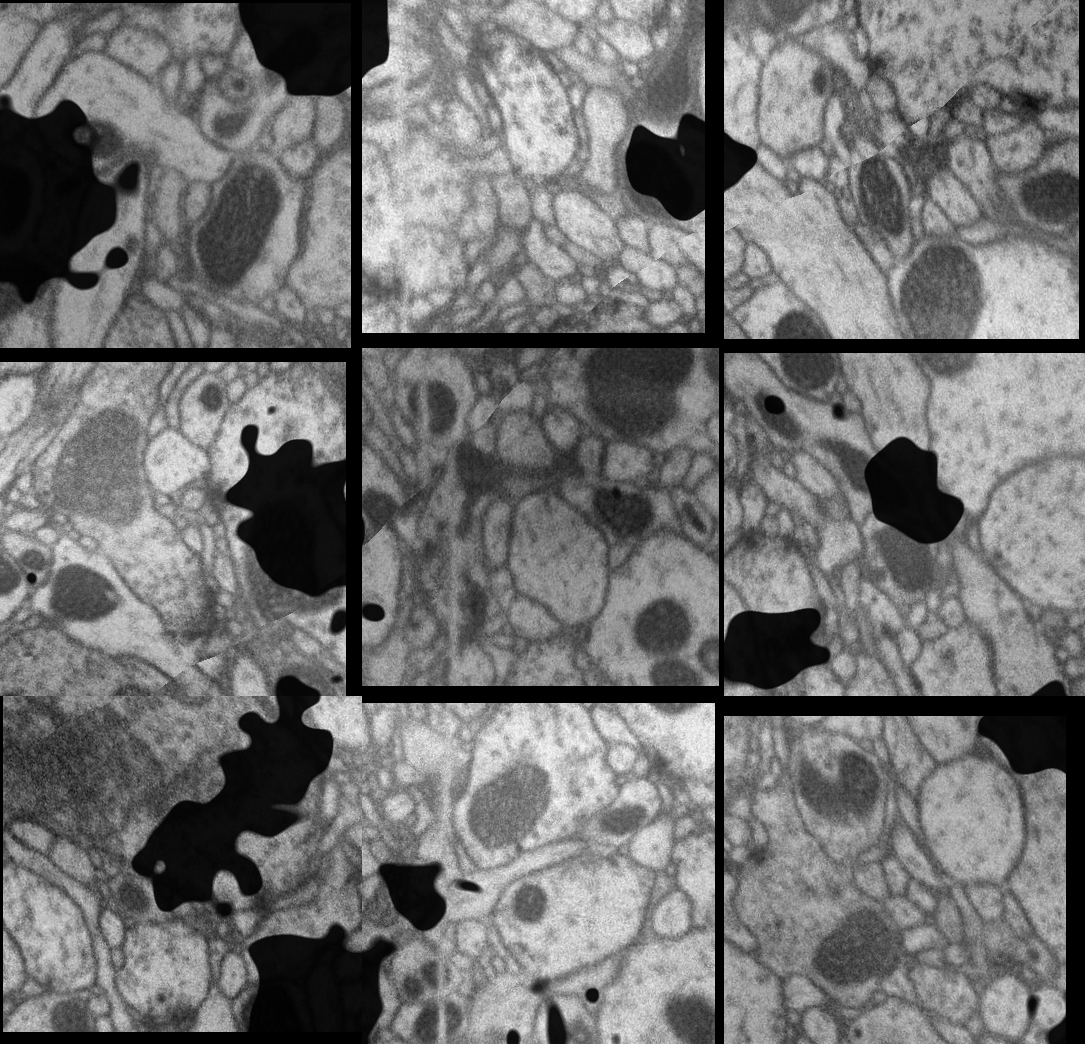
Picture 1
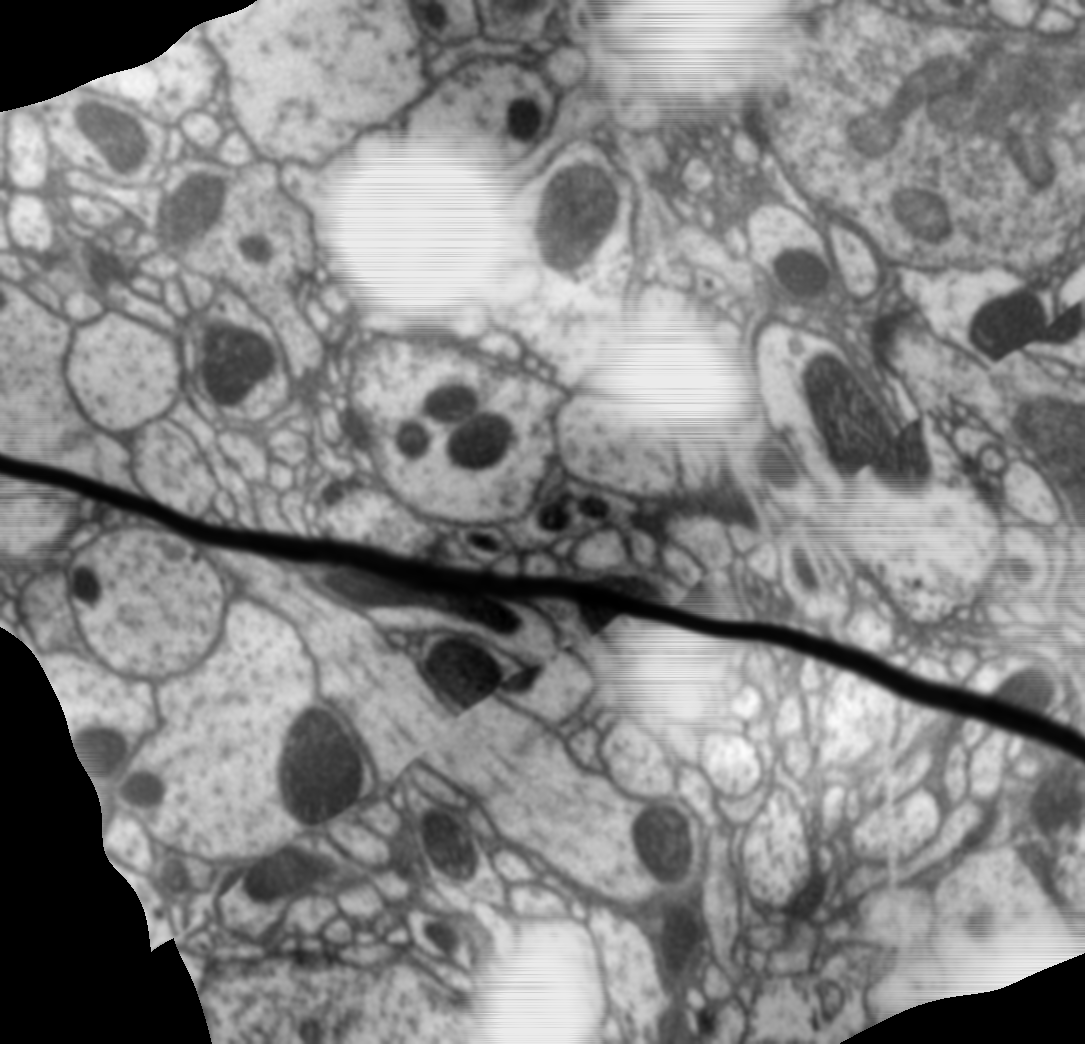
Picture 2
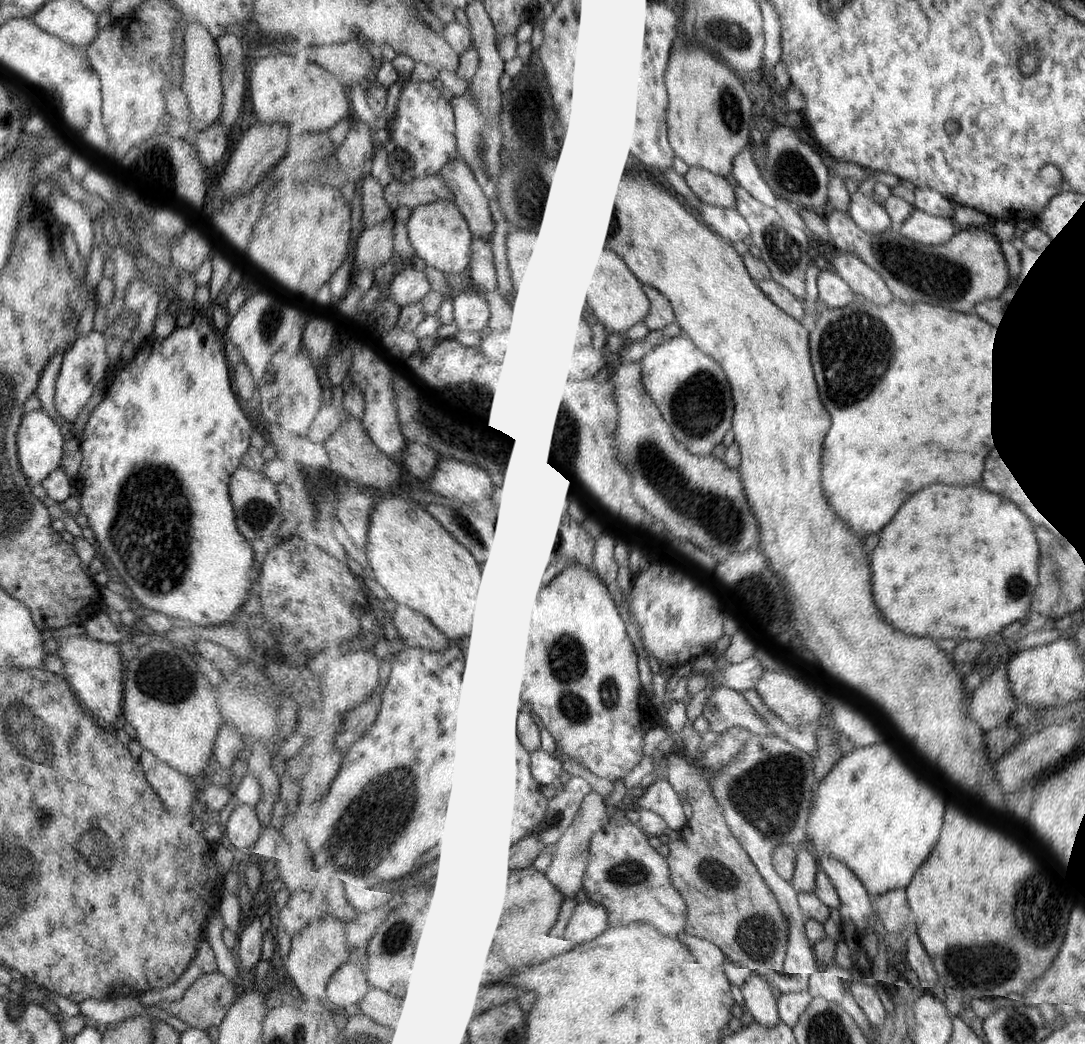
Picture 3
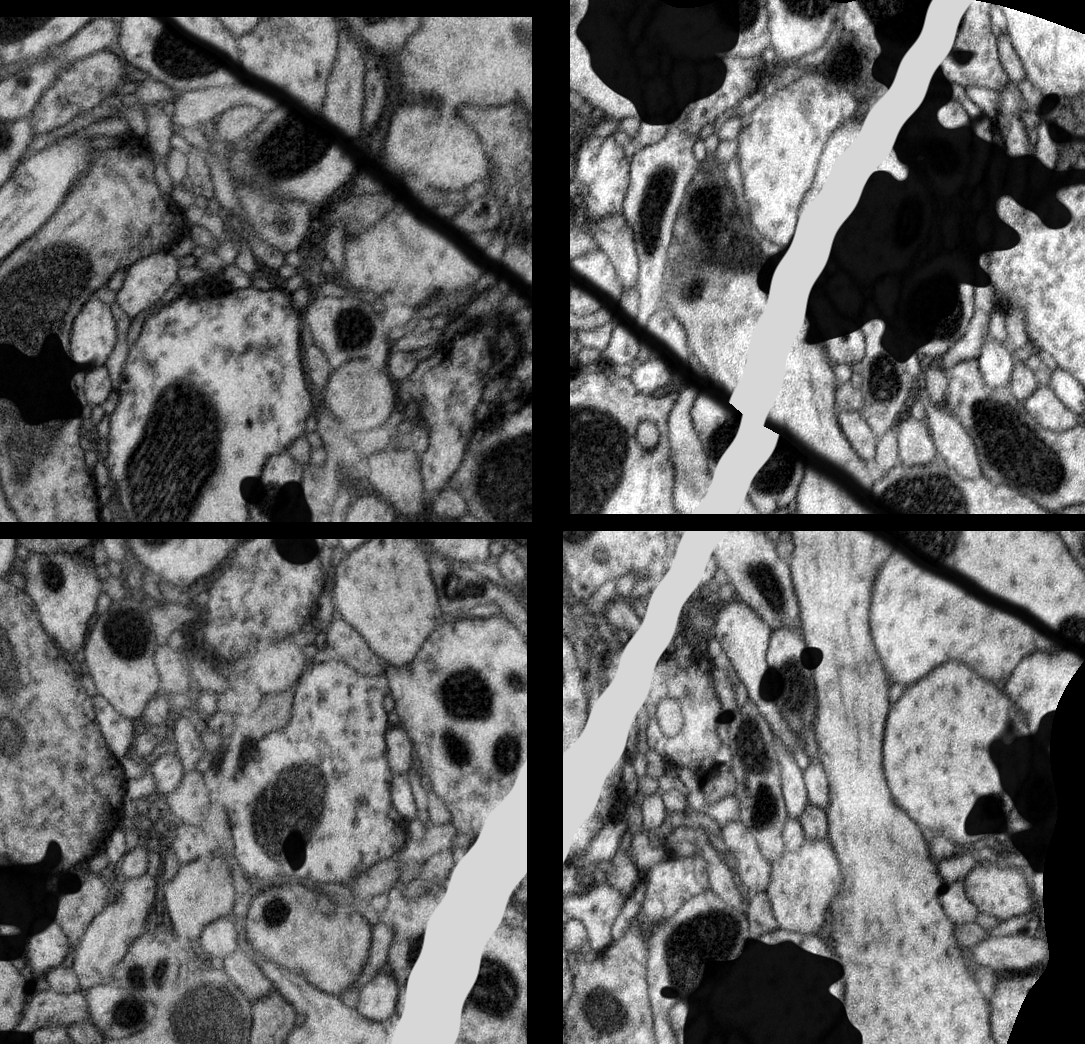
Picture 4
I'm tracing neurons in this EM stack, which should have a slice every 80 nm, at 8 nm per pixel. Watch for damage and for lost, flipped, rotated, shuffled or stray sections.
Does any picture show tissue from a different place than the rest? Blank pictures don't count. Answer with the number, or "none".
none

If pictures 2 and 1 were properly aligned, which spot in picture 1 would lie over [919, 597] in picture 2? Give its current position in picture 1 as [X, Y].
[314, 385]

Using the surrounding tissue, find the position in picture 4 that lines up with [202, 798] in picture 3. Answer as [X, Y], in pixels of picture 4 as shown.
[139, 739]

